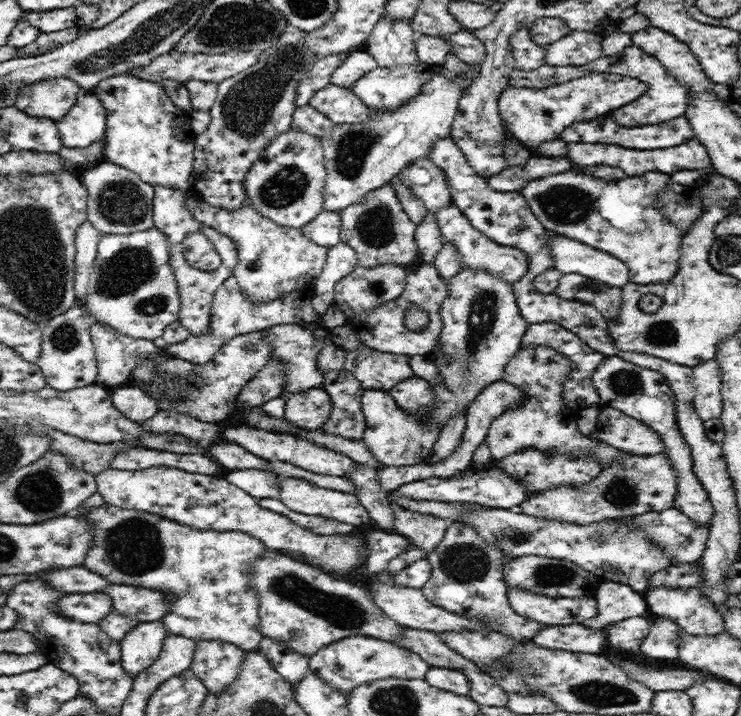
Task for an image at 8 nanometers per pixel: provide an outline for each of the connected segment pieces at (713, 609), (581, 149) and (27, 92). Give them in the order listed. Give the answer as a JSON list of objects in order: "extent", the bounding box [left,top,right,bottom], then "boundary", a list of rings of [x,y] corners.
[{"extent":[643,586,725,634],"boundary":[[[653,586],[644,591],[643,599],[649,610],[673,622],[678,628],[683,628],[692,634],[718,634],[725,629],[725,615],[718,609],[718,605],[712,601],[712,597],[703,588],[694,586]]]},{"extent":[568,137,710,177],"boundary":[[[698,137],[681,142],[676,146],[665,146],[648,150],[638,150],[634,147],[622,147],[614,145],[592,144],[570,144],[570,156],[568,159],[579,168],[608,166],[613,169],[620,169],[626,177],[644,176],[646,173],[661,172],[671,175],[680,169],[704,168],[710,165],[710,153],[708,147]]]},{"extent":[15,76,80,121],"boundary":[[[51,76],[24,83],[18,89],[15,106],[28,115],[39,115],[57,121],[73,108],[80,86],[66,76]]]}]

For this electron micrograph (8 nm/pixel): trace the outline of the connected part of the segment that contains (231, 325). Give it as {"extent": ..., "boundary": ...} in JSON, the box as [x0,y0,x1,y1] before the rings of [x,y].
{"extent":[168,274,317,365],"boundary":[[[232,274],[224,280],[213,296],[212,325],[211,332],[206,337],[196,338],[190,336],[181,345],[168,347],[169,352],[174,353],[176,358],[184,359],[196,365],[205,364],[212,358],[216,350],[231,342],[235,337],[249,334],[254,330],[264,330],[276,327],[277,325],[302,325],[309,326],[317,323],[312,315],[311,291],[292,291],[269,305],[252,305],[240,292],[240,285],[237,278]]]}

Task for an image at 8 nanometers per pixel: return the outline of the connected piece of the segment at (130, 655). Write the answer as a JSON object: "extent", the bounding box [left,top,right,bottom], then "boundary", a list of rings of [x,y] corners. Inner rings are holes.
{"extent":[120,620,169,673],"boundary":[[[162,620],[135,624],[120,641],[122,661],[128,672],[139,673],[156,662],[169,633]]]}

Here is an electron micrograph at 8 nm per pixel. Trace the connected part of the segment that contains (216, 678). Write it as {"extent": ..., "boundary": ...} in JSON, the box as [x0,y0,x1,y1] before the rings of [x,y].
{"extent":[190,640,245,691],"boundary":[[[195,640],[190,670],[205,684],[208,691],[224,688],[239,671],[245,651],[230,642]]]}

